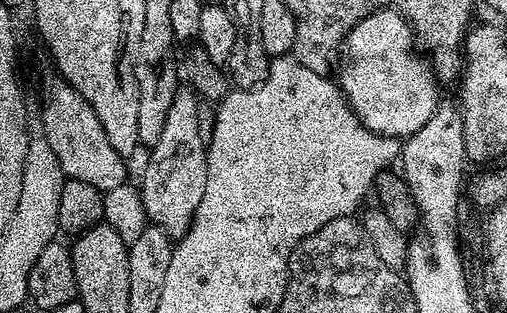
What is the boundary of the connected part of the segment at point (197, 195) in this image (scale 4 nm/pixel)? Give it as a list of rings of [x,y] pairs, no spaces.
[[[179,85],[172,108],[168,108],[160,140],[156,140],[149,151],[150,159],[142,170],[140,193],[146,217],[172,240],[182,238],[188,232],[196,208],[200,208],[200,200],[204,200],[204,184],[208,184],[208,142],[204,137],[204,126],[202,130],[202,122],[198,119],[198,105],[198,95],[189,86]]]

